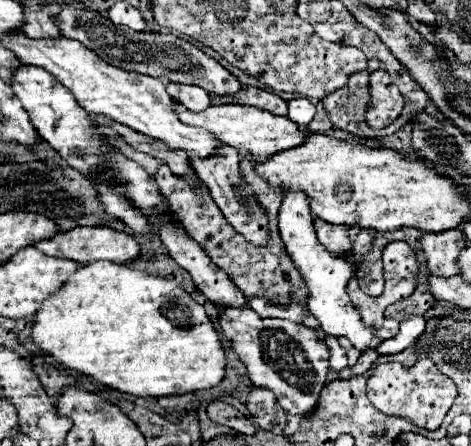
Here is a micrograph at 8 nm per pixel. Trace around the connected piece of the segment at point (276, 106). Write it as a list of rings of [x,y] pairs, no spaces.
[[[243,86],[237,96],[235,96],[237,104],[247,104],[247,106],[255,106],[259,110],[267,110],[271,114],[277,116],[287,116],[287,102],[283,98],[279,98],[273,92],[255,88],[255,86]]]

